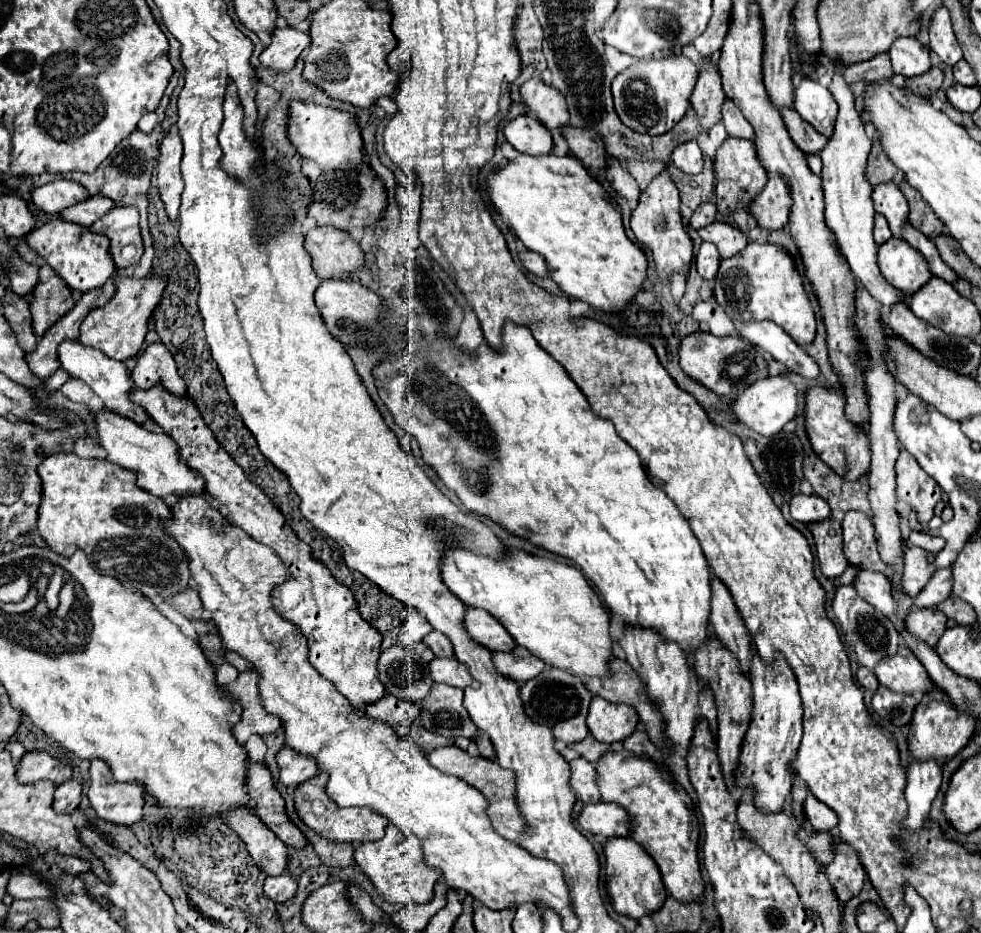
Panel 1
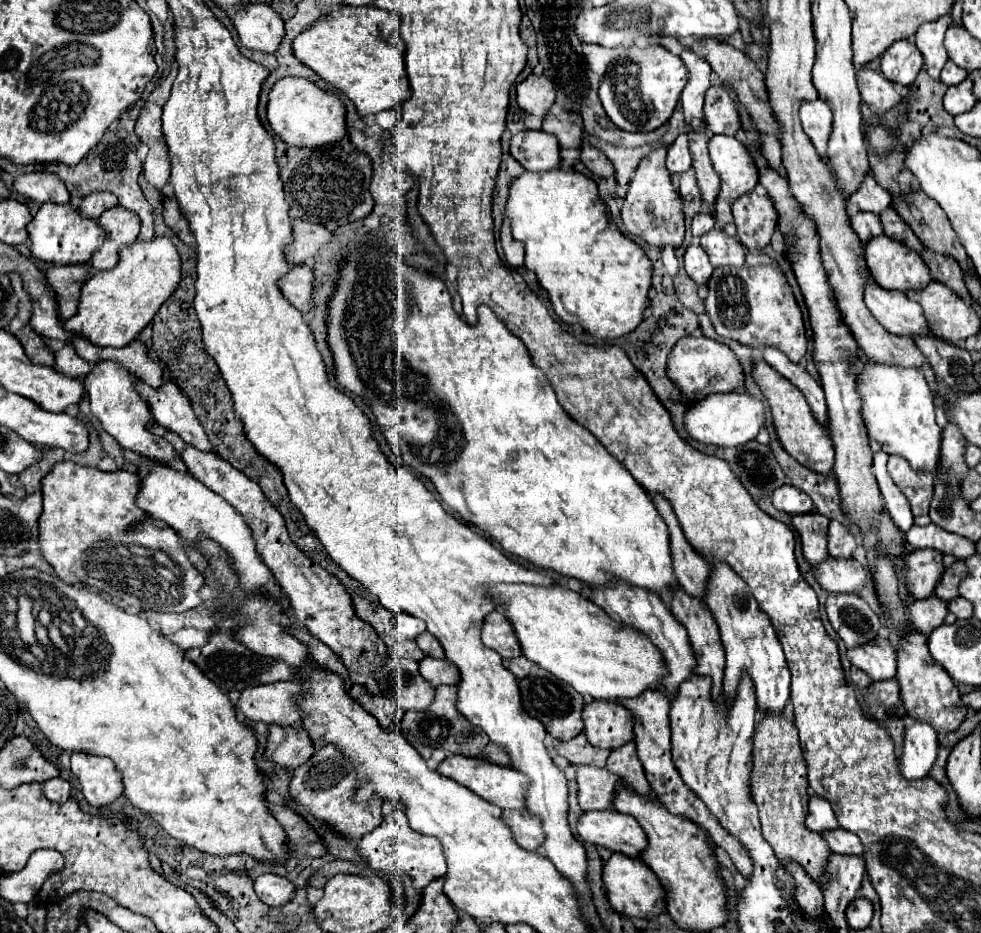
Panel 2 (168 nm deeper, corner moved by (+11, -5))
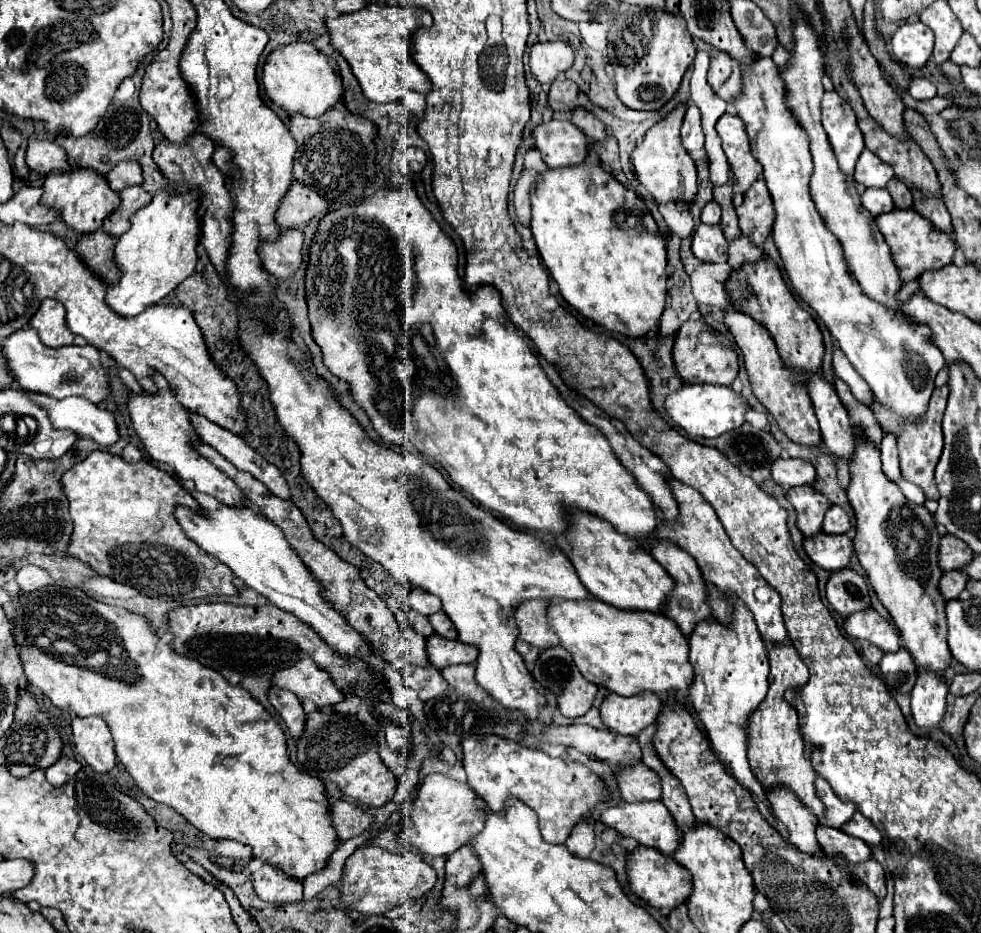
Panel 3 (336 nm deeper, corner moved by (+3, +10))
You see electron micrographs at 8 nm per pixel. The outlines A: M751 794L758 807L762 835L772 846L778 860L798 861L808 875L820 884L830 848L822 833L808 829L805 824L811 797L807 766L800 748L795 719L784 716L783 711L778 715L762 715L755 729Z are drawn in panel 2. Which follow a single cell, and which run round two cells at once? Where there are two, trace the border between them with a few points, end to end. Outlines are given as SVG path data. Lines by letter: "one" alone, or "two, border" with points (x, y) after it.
A: one

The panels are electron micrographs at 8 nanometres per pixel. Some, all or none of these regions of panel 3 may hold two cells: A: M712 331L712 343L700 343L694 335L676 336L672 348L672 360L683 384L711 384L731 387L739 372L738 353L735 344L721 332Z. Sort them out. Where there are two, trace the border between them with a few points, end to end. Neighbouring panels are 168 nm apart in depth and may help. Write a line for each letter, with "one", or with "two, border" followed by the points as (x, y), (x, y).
A: one

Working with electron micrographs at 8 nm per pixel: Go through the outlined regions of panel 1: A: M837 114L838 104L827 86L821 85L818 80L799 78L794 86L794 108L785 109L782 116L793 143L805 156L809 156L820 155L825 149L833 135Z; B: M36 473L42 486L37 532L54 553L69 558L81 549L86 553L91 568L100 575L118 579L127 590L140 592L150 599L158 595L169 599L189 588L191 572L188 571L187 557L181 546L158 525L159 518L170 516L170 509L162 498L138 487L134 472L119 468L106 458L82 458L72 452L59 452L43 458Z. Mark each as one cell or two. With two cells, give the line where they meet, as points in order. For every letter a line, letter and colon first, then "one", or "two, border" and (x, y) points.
A: two, border (794, 108), (803, 118), (828, 138)
B: one

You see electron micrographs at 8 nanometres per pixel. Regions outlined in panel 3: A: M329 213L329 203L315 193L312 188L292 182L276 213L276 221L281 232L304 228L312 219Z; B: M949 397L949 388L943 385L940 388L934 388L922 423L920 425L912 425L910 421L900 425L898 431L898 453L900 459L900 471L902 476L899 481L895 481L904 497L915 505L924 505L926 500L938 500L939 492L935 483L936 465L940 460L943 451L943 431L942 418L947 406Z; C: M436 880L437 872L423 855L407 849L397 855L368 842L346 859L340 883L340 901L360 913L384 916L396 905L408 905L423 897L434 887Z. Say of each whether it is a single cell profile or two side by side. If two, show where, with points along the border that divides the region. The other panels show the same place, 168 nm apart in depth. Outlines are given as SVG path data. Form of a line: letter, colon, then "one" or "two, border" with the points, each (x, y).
A: one
B: two, border (901, 477), (903, 476), (915, 483), (923, 491), (926, 499)
C: one

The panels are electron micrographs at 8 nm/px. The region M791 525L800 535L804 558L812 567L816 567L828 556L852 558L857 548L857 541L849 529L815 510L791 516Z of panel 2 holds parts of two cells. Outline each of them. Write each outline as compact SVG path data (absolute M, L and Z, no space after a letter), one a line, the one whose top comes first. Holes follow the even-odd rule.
M815 510L791 516L791 525L800 535L804 558L812 567L816 567L829 556L827 540L829 522L830 519Z
M830 520L828 527L828 552L833 558L852 558L852 553L857 548L856 539L849 529Z

